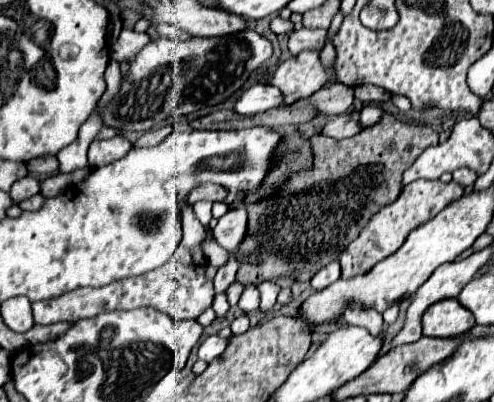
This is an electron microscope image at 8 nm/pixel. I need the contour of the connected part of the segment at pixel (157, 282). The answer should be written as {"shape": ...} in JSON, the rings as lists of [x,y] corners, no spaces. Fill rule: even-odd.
{"shape":[[[193,206],[181,208],[181,224],[183,224],[183,240],[179,250],[171,256],[167,264],[157,270],[151,270],[143,276],[135,278],[119,278],[101,288],[81,288],[61,298],[49,298],[41,302],[33,302],[33,316],[37,324],[55,324],[55,322],[77,322],[79,318],[89,318],[99,312],[109,310],[131,310],[141,306],[153,306],[173,320],[197,320],[203,310],[207,310],[213,302],[213,282],[205,278],[207,258],[203,254],[205,228],[193,214]]]}

